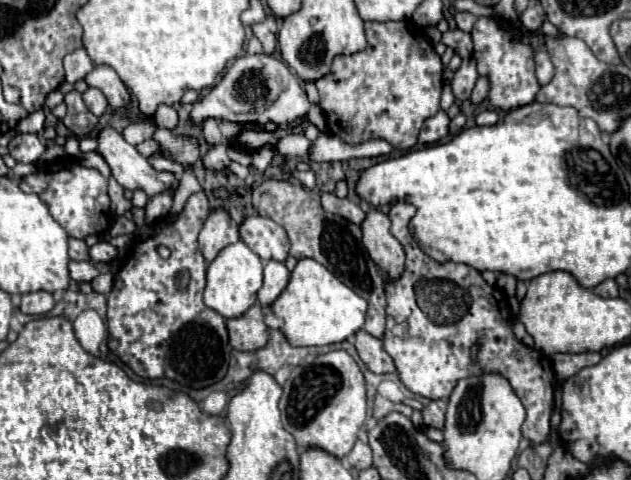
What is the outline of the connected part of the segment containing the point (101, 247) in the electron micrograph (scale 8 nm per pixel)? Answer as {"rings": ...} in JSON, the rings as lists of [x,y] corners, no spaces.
{"rings":[[[101,240],[95,246],[89,246],[89,262],[97,264],[97,262],[111,262],[113,258],[117,258],[117,248],[113,248],[109,242]]]}

